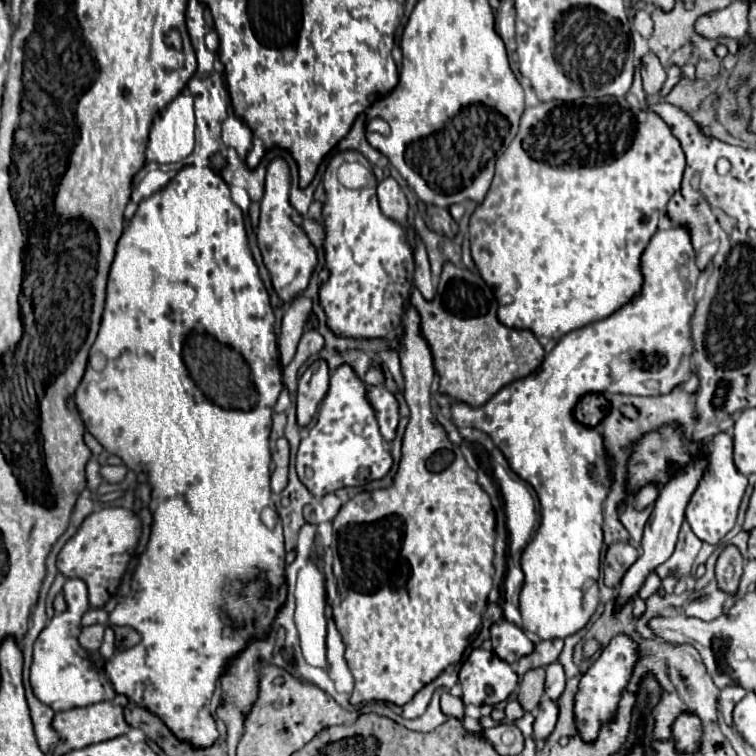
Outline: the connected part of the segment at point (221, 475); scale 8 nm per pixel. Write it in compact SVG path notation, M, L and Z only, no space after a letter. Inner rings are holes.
M187 165L183 167L167 187L161 191L153 193L151 197L143 199L127 223L115 251L115 259L109 271L109 281L107 281L107 301L105 301L105 313L101 319L101 329L97 335L97 341L93 343L93 351L105 355L107 363L101 371L87 369L77 391L75 391L75 407L87 427L87 431L103 445L103 449L111 455L117 455L123 459L123 463L135 471L135 473L147 473L147 481L151 485L151 503L149 509L153 513L153 525L151 525L151 537L145 553L139 556L137 567L135 568L131 580L131 592L123 598L121 603L111 611L109 621L111 625L129 625L141 633L141 643L135 645L133 649L123 649L121 653L115 655L113 661L105 665L105 671L115 687L117 693L125 695L133 703L149 709L155 713L181 741L189 741L193 747L209 747L215 741L219 741L219 731L217 731L217 721L213 719L209 707L209 701L215 691L215 681L219 679L225 663L229 657L239 653L245 643L247 643L247 633L249 629L241 627L247 621L247 615L253 609L269 607L269 599L275 595L285 593L285 547L283 547L283 531L281 525L275 525L275 529L269 529L261 523L261 511L263 507L271 505L271 489L269 489L269 477L271 477L271 451L269 451L269 433L271 433L273 407L277 403L277 397L283 389L281 383L281 363L279 363L279 353L277 353L277 337L275 337L275 315L273 307L269 301L269 293L259 277L259 269L253 261L253 255L249 251L247 243L247 233L245 233L245 223L243 223L243 213L241 209L231 201L229 187L225 181L215 175L211 169ZM206 332L209 335L215 335L215 339L222 343L231 343L237 352L241 353L243 359L247 359L250 367L253 384L259 387L259 407L255 411L223 411L223 407L215 407L209 398L196 386L182 358L183 347L186 338L189 335L202 334Z

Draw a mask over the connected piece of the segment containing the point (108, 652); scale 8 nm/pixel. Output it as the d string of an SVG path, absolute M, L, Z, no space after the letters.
M105 625L105 641L103 641L99 653L101 653L101 657L105 661L109 661L113 657L113 653L115 653L115 633L113 633L111 625Z

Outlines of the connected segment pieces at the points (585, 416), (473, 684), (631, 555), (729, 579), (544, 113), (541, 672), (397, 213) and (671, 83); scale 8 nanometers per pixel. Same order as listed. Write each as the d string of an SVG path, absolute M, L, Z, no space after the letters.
M589 393L581 397L575 407L575 419L587 427L595 427L607 413L611 411L611 403L601 393Z
M473 649L461 665L459 683L463 687L463 703L481 707L505 701L517 685L517 675L493 651Z
M613 543L607 549L605 555L605 585L607 587L617 587L625 575L625 571L637 561L637 549L631 543Z
M729 545L719 561L717 561L717 569L715 569L715 575L717 575L717 583L723 591L727 593L735 593L737 591L737 585L739 585L739 579L741 579L741 573L743 573L743 557L739 553L737 547Z
M619 97L577 99L571 103L549 101L549 103L539 103L537 107L527 107L521 117L519 133L515 135L511 145L505 149L505 153L497 159L495 177L487 191L485 201L475 209L469 221L469 241L471 241L473 261L481 273L481 279L491 287L497 299L499 321L507 327L529 329L537 337L561 339L565 333L573 329L579 329L579 327L585 327L589 323L609 317L619 307L623 307L629 299L633 299L641 291L641 285L643 285L643 275L639 269L641 253L645 251L649 239L657 231L657 221L659 221L659 215L665 211L667 201L679 189L683 169L685 169L683 149L679 141L671 135L671 131L667 131L667 125L663 123L663 119L655 115L655 111L631 109Z
M531 669L523 675L519 689L519 703L525 711L533 711L539 705L541 695L545 693L545 669Z
M387 177L379 183L377 187L377 197L379 197L379 207L381 211L391 217L393 221L405 225L405 217L407 217L407 211L409 211L409 205L407 205L407 199L405 199L405 193L403 189L399 187L399 183L393 179L393 177Z
M671 66L669 72L667 72L667 80L665 81L660 96L663 98L667 96L673 87L679 82L682 77L681 69L678 66Z

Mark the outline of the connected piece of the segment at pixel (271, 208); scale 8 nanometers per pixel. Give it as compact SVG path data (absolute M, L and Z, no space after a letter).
M275 159L267 167L265 195L261 199L261 217L259 217L259 225L257 225L257 243L261 249L263 261L271 273L273 287L275 287L279 299L285 303L289 303L295 295L299 295L307 287L309 277L317 265L315 247L309 243L303 229L291 221L293 207L289 203L289 187L291 187L289 167L283 159Z

